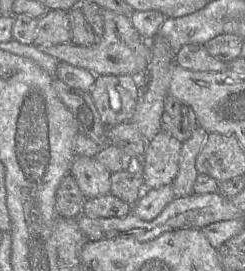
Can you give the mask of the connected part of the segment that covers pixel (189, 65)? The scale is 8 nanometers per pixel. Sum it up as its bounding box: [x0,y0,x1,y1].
[175,44,228,72]

